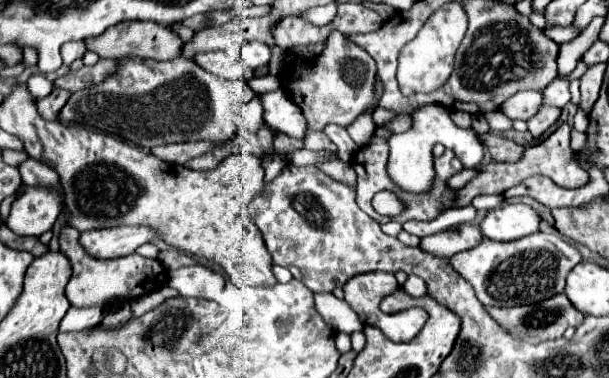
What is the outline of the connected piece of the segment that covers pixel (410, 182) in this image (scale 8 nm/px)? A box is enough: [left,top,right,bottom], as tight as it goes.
[387,105,483,193]

